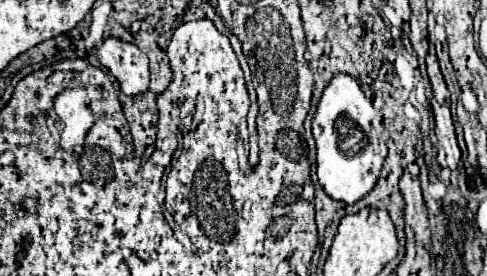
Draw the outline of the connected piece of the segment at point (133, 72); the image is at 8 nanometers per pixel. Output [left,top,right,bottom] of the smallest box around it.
[98,37,148,95]

